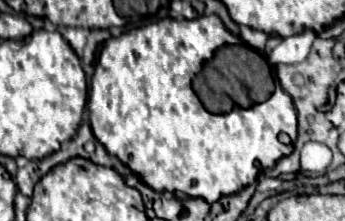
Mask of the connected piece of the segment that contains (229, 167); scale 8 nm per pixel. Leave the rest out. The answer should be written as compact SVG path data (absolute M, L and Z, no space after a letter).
M200 16L200 18L196 18L196 20L180 20L180 22L176 22L176 20L172 20L172 18L164 18L164 20L158 20L158 22L154 22L154 24L142 26L142 28L134 28L134 30L130 30L130 32L124 32L124 34L118 36L118 38L110 38L110 40L104 44L104 48L102 48L102 52L100 52L100 56L98 56L96 72L94 72L92 82L90 82L90 98L88 98L88 110L90 110L90 126L92 126L92 132L94 132L94 136L100 140L100 144L106 148L108 154L118 156L122 164L126 164L132 172L136 172L138 176L142 176L142 180L144 180L150 188L154 188L156 192L164 192L164 190L168 190L168 192L184 192L184 194L188 194L188 196L192 196L192 198L204 198L206 202L212 204L212 202L218 202L222 196L236 194L236 192L240 192L242 188L246 188L248 184L256 182L256 178L258 178L258 174L260 174L262 170L272 168L282 156L288 156L288 154L292 154L292 150L294 150L294 142L296 142L296 108L294 108L292 98L280 88L280 84L276 84L274 94L272 94L266 102L254 104L252 108L234 108L230 114L210 114L210 112L202 106L202 102L200 102L198 96L194 94L190 82L192 82L192 78L202 70L202 64L204 64L206 60L210 60L212 54L214 54L214 50L220 48L222 44L238 44L238 38L232 36L232 34L224 28L224 24L222 24L222 20L220 20L218 16Z

